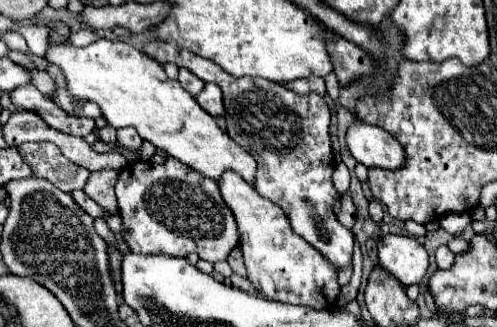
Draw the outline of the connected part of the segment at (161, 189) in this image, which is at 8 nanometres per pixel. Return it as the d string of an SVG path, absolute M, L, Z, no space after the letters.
M167 157L163 165L131 161L119 171L115 195L123 219L121 235L133 253L165 253L175 257L197 253L201 259L217 263L225 261L239 243L233 213L223 203L217 183L199 175L199 171L191 171L191 167L183 167L177 159Z

